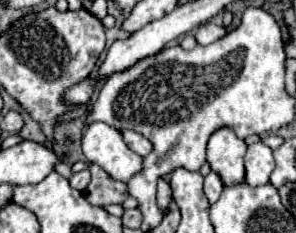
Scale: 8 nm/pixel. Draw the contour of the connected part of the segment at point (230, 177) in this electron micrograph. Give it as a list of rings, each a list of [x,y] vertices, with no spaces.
[[[220,128],[208,142],[208,164],[222,178],[224,186],[244,182],[244,154],[246,144],[230,128]]]

